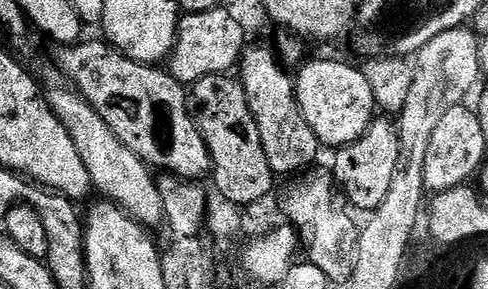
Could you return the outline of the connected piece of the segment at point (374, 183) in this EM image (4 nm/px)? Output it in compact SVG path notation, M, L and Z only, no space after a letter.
M375 116L364 136L351 145L342 146L333 156L332 172L343 198L355 210L373 211L380 207L380 203L384 203L388 190L392 188L392 174L396 172L396 162L400 160L397 124L389 116Z

